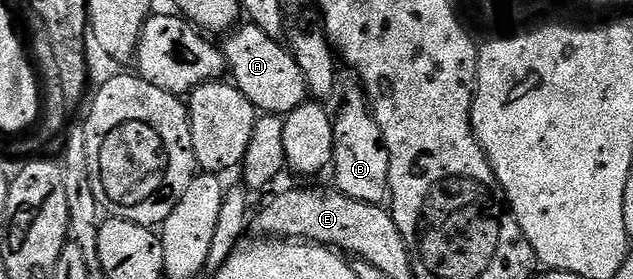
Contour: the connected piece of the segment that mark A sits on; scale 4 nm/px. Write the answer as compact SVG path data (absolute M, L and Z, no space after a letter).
M245 22L234 27L224 40L223 53L228 75L254 108L262 113L284 118L306 102L307 89L303 74L295 62L292 51L288 47L285 49L280 44L280 39L263 34L263 30Z

